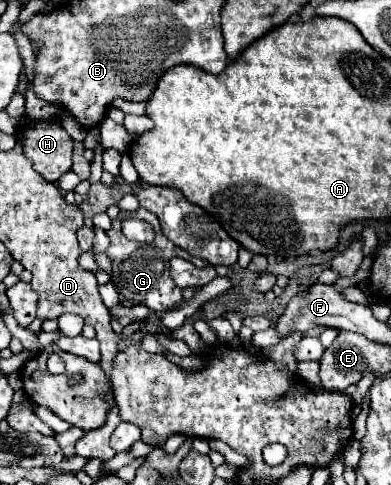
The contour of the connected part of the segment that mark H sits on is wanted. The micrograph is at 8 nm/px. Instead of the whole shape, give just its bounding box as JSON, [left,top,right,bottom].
[23,120,73,182]

